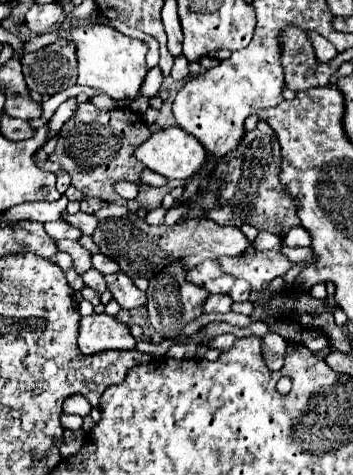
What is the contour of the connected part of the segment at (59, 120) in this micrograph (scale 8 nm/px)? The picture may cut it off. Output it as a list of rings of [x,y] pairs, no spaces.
[[[73,97],[63,102],[58,107],[49,121],[49,130],[46,142],[49,141],[61,129],[61,126],[75,114],[77,106],[78,103],[76,102],[76,98]]]

